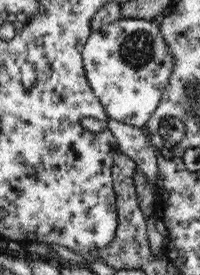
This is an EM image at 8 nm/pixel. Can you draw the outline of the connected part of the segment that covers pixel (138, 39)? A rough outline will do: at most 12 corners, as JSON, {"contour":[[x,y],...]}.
{"contour":[[158,20],[89,35],[88,83],[109,118],[145,128],[174,59]]}

